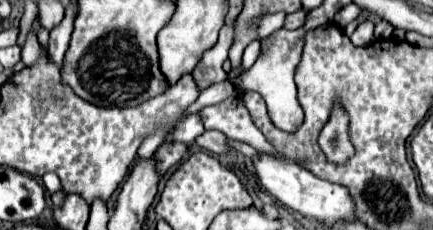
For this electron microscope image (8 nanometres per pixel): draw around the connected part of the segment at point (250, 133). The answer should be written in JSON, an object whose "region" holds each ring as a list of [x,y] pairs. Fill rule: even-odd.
{"region":[[[236,90],[228,100],[202,108],[200,114],[202,114],[204,126],[206,128],[216,128],[216,130],[224,132],[228,138],[242,140],[242,142],[254,146],[258,152],[280,156],[266,142],[262,132],[254,126],[254,122],[250,118],[250,112],[246,110],[246,106],[242,102],[242,94],[244,94],[244,90]]]}

